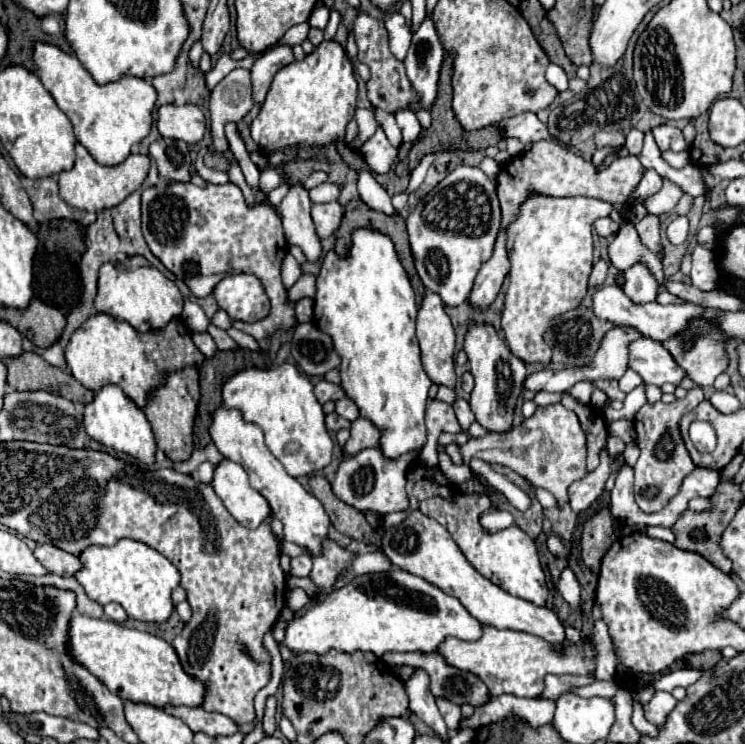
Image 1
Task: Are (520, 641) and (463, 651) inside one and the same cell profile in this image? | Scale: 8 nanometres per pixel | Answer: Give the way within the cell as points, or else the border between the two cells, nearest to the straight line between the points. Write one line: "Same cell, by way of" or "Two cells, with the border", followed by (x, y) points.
Same cell, by way of (492, 651)

